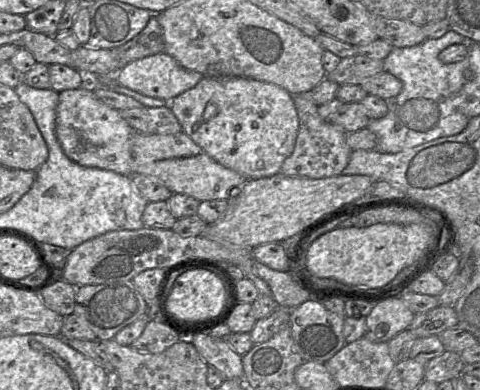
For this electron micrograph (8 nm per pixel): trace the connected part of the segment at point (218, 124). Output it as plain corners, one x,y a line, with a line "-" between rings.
203,76
193,88
170,101
169,107
181,124
183,132
216,162
246,179
279,173
282,163
294,150
299,118
293,95
276,84
246,77

